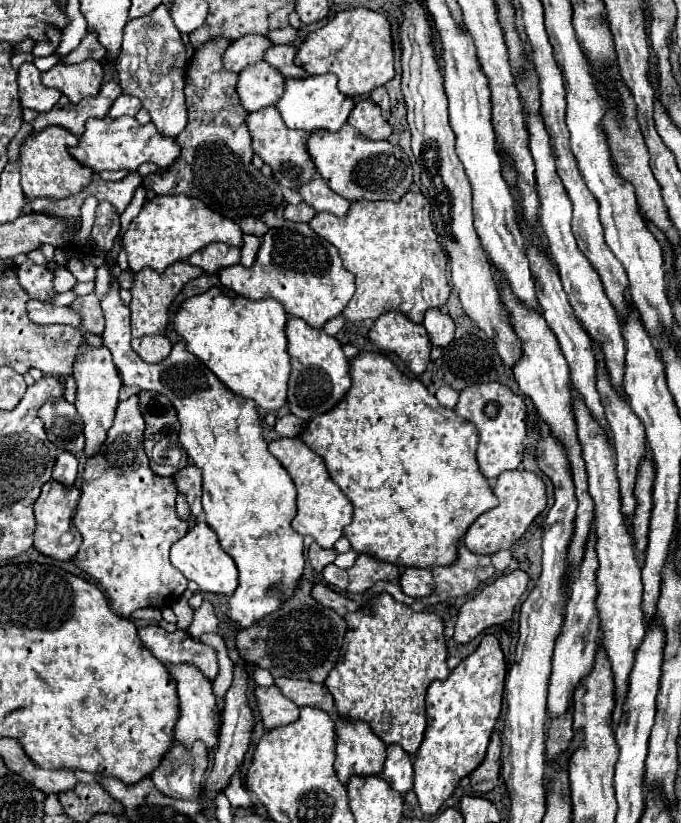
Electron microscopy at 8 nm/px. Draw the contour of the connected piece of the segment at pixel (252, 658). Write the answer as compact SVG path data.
M302 580L296 596L288 600L280 612L274 612L258 624L236 634L236 646L248 664L268 670L274 678L304 678L310 682L326 680L338 662L346 634L346 620L334 610L318 604L310 590L312 582Z

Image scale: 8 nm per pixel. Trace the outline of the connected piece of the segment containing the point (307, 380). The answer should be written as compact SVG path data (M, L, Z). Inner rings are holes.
M290 318L286 326L288 354L292 358L292 374L288 382L288 404L290 412L302 420L312 420L314 416L330 412L350 390L350 360L342 352L342 344L328 336L324 330L314 330L304 324L304 320Z

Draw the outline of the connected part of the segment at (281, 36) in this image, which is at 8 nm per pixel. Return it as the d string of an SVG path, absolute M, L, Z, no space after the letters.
M286 26L286 28L280 28L280 30L272 30L268 34L268 38L274 42L274 44L292 44L298 36L298 30L292 28L292 26Z

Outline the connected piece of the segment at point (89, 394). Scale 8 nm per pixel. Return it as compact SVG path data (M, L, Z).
M84 344L84 350L76 364L74 364L74 378L78 384L76 390L76 410L84 422L84 436L86 436L86 456L92 456L102 442L106 440L106 432L112 426L114 420L114 412L118 406L118 390L120 390L120 378L116 374L114 362L112 362L112 354L106 346L102 348L92 348L88 344Z

